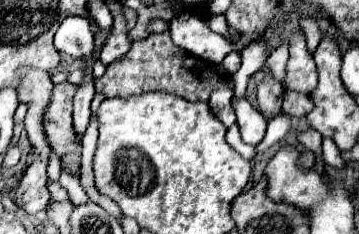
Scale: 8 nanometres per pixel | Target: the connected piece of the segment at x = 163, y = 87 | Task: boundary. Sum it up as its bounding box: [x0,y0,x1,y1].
[96,31,216,101]

